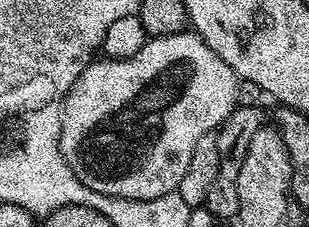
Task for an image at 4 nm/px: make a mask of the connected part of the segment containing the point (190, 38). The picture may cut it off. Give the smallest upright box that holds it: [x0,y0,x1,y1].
[59,30,239,200]

